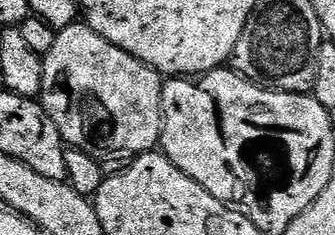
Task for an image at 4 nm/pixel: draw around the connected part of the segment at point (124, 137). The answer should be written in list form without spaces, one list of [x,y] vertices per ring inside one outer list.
[[[83,22],[59,29],[54,46],[50,46],[42,59],[44,73],[38,99],[46,114],[54,118],[54,126],[58,126],[68,148],[77,148],[97,158],[135,158],[159,145],[164,125],[162,90],[165,86],[159,72],[126,54],[126,50],[114,46],[114,42],[106,42],[102,34]]]

